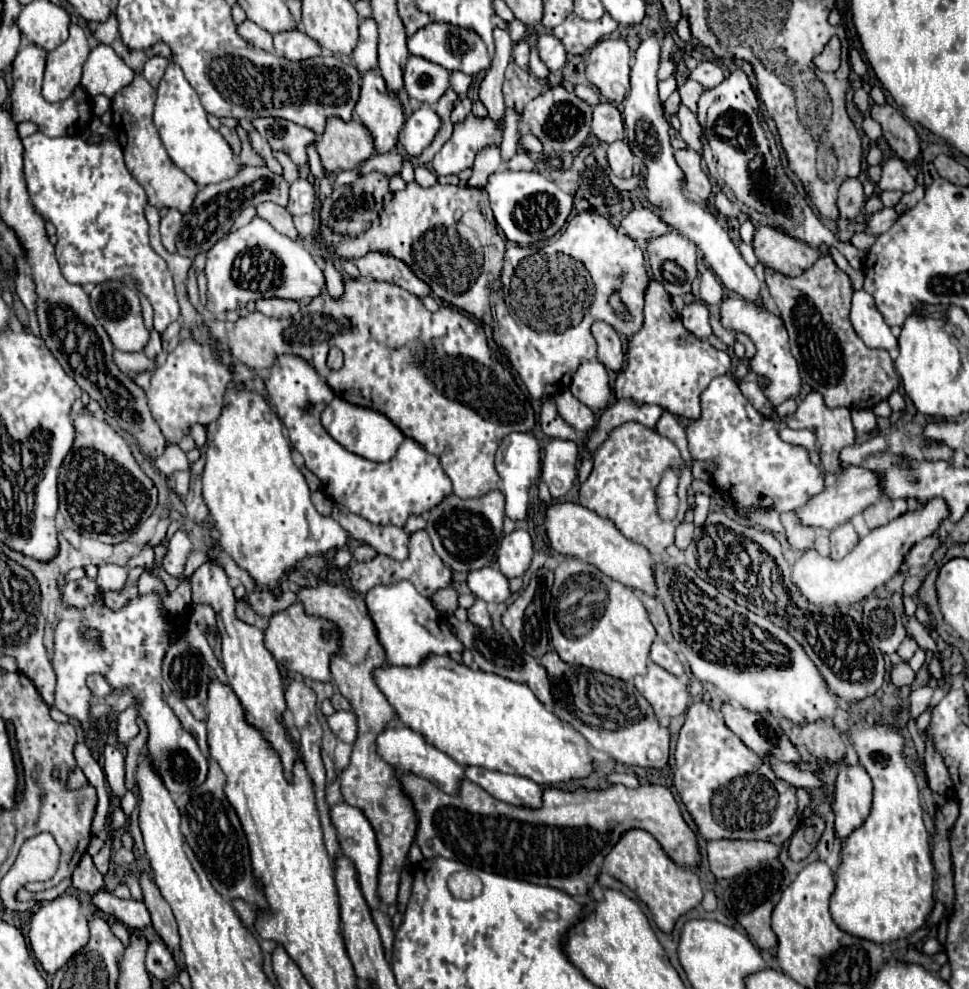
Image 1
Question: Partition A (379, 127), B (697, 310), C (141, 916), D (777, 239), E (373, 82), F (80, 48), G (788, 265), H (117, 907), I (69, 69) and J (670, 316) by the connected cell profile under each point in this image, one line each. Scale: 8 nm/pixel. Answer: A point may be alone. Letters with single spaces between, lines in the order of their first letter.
A E
B
C H
D G
F I
J

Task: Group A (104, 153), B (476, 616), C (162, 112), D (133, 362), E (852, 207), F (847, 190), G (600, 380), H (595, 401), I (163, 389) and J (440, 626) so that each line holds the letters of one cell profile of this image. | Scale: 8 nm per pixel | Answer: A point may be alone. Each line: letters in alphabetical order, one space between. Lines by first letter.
A
B
C
D
E F
G H
I
J

